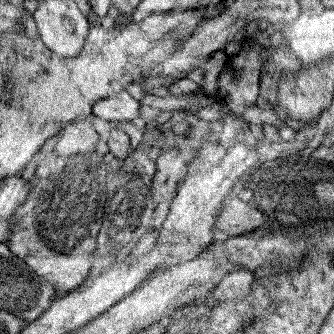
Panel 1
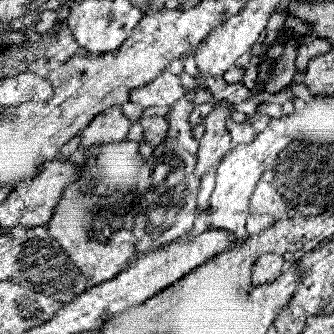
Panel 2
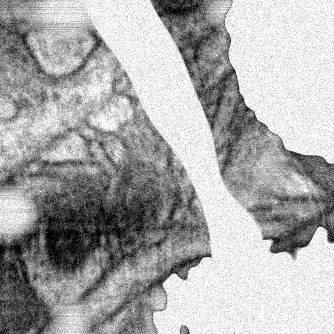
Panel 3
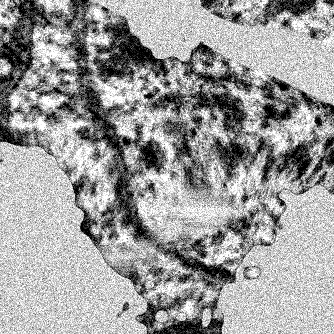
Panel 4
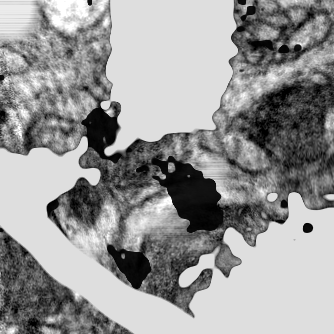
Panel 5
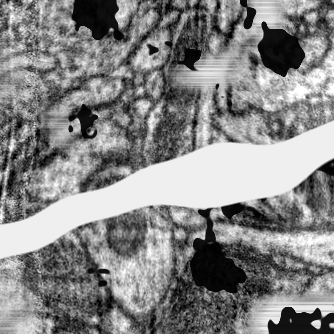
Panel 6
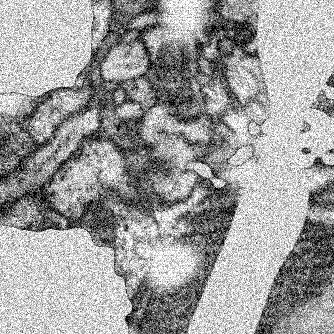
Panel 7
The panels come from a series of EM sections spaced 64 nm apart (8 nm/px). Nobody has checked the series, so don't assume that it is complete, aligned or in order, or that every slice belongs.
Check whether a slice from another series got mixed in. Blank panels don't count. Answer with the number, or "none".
4

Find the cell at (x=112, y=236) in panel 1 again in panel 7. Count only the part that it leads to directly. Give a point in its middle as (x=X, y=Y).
(x=172, y=50)

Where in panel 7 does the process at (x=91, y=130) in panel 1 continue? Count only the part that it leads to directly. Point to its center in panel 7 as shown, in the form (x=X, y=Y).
(x=63, y=104)

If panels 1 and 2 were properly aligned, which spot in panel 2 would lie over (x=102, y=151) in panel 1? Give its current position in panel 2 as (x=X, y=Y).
(x=137, y=140)

